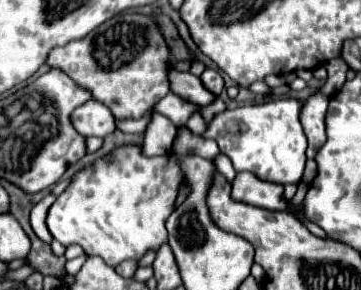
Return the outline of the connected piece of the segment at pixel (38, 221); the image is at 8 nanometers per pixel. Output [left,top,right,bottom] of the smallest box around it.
[31,195,55,243]

